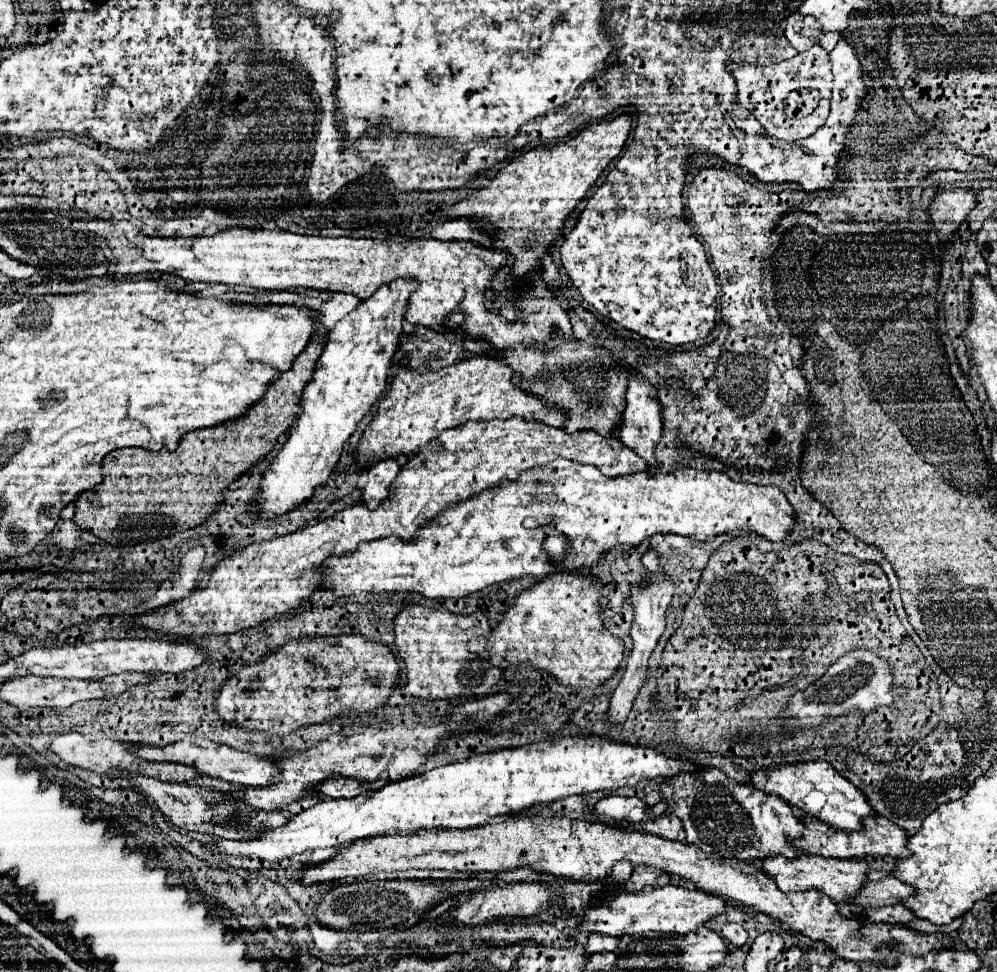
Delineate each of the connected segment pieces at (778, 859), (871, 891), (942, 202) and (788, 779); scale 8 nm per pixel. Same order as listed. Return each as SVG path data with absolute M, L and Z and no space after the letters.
M800 853L796 859L788 859L784 855L770 855L760 861L760 869L774 879L774 883L784 891L808 891L818 889L826 893L834 903L846 903L862 883L868 879L868 863L864 859L826 859L822 855Z
M888 875L880 881L868 881L852 899L854 905L860 907L884 907L884 905L896 905L902 903L902 899L912 895L912 887L904 885L896 877Z
M952 189L940 193L934 203L930 205L930 215L932 219L938 221L964 221L970 209L976 205L976 191L972 189Z
M802 761L802 763L792 763L792 765L776 765L774 769L772 767L766 767L762 771L756 771L752 777L750 777L752 785L756 789L762 789L762 791L770 791L778 797L782 797L788 805L812 815L812 817L818 817L818 819L824 819L826 825L832 825L832 827L838 827L838 829L844 829L844 831L858 831L862 829L862 819L868 817L868 815L874 815L872 807L868 805L866 797L862 791L858 791L850 781L846 781L844 777L840 777L836 773L836 769L828 763L828 761Z

